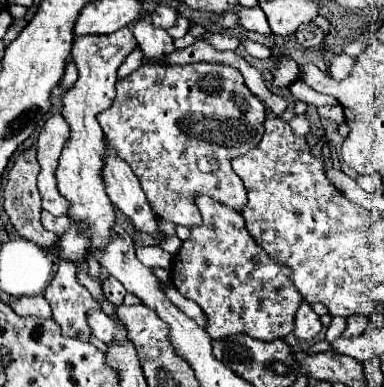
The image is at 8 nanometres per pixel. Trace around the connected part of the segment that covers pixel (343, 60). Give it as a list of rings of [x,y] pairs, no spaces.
[[[340,53],[334,57],[334,63],[330,63],[330,75],[340,81],[340,79],[346,79],[352,71],[352,65],[354,65],[354,57],[346,55],[346,53]]]

